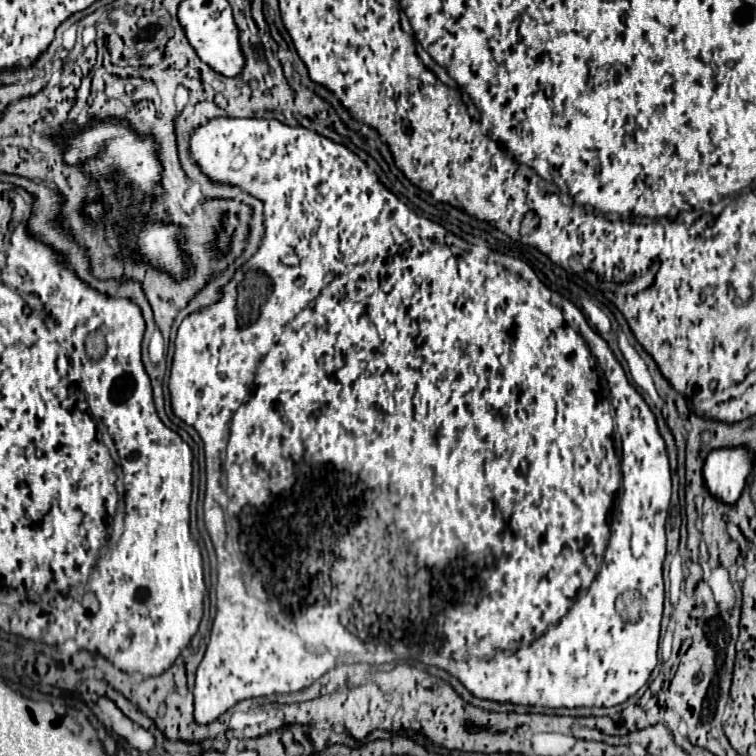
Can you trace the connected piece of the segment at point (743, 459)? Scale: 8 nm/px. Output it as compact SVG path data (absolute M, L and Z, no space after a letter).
M747 445L731 449L713 449L703 465L707 491L725 505L735 505L753 473L755 455Z

